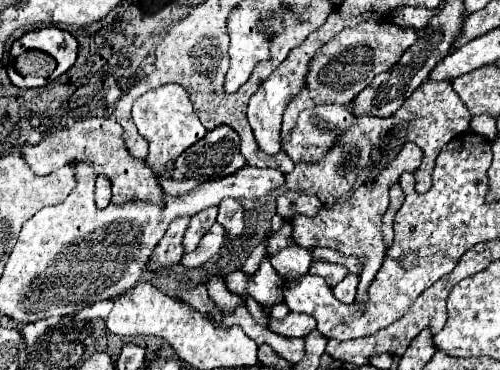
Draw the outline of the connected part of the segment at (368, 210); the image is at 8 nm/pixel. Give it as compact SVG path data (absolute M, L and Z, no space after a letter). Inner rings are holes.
M404 144L404 148L400 150L400 154L380 172L380 176L376 178L376 184L372 186L360 186L352 198L348 202L342 204L334 204L334 206L324 206L318 216L310 218L310 216L294 216L292 218L292 226L294 226L294 242L298 246L304 248L316 248L316 246L324 246L338 250L340 254L348 254L360 260L362 264L362 272L360 272L360 284L358 284L358 300L368 300L368 286L372 284L372 278L376 278L380 266L382 266L382 258L386 254L384 242L382 242L382 224L380 218L386 210L388 204L388 190L392 184L398 182L400 174L410 170L414 172L420 166L422 160L422 152L420 148L416 148L416 144Z

